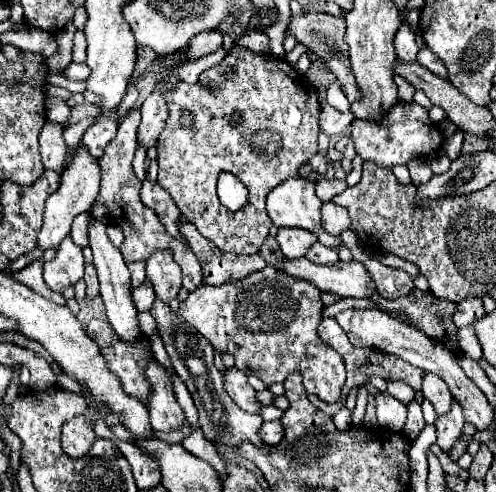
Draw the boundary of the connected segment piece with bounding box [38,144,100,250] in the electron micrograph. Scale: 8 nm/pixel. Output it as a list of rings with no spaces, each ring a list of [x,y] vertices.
[[[82,144],[74,150],[74,156],[72,156],[72,162],[68,164],[66,172],[62,174],[62,180],[60,180],[60,188],[48,196],[46,200],[46,210],[44,210],[44,224],[42,224],[42,230],[38,234],[38,246],[40,248],[52,248],[52,246],[58,246],[66,234],[70,232],[70,226],[72,226],[72,220],[74,216],[78,216],[80,212],[86,212],[92,208],[96,196],[98,196],[98,186],[100,186],[100,166],[98,166],[98,158],[94,156],[88,156],[88,148],[84,148]]]

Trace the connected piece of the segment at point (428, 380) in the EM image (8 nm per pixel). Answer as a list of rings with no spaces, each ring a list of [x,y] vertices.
[[[424,372],[422,396],[434,404],[438,416],[444,414],[452,404],[452,394],[448,392],[448,386],[444,384],[444,380],[440,376],[436,376],[432,372]]]

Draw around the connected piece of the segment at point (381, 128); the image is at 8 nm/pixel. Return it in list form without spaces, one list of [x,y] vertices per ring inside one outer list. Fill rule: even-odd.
[[[398,102],[384,118],[376,122],[356,118],[352,122],[352,138],[358,156],[366,162],[374,162],[380,168],[408,164],[414,158],[432,156],[444,144],[440,128],[428,118],[428,110],[424,110],[416,102]]]

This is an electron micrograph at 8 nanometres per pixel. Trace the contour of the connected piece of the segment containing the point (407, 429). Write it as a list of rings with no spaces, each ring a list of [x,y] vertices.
[[[412,400],[412,402],[408,402],[408,422],[406,422],[406,426],[404,426],[404,434],[410,438],[410,440],[414,440],[418,434],[420,434],[420,430],[424,428],[424,418],[422,418],[422,408],[420,408],[420,404],[416,402],[416,400]]]

